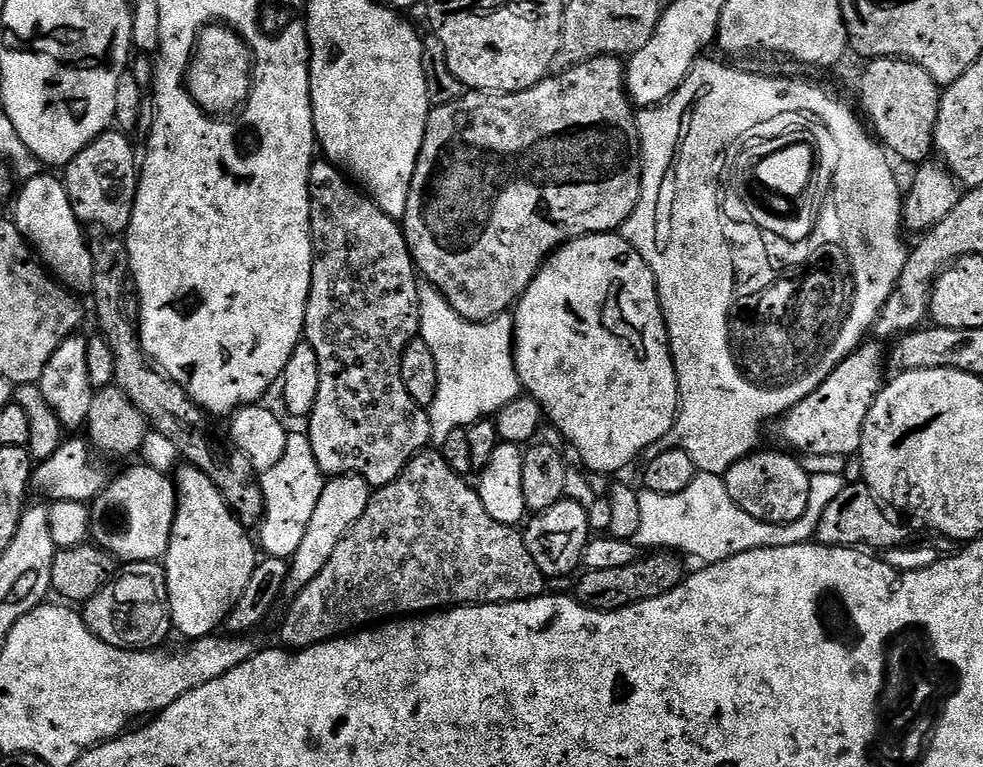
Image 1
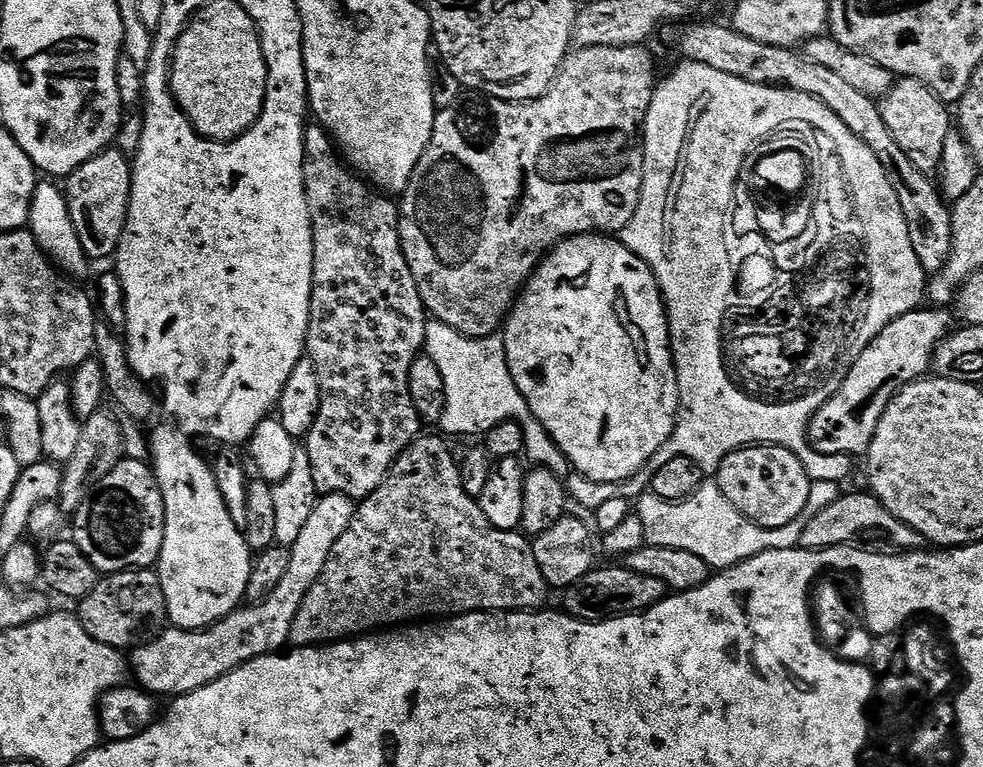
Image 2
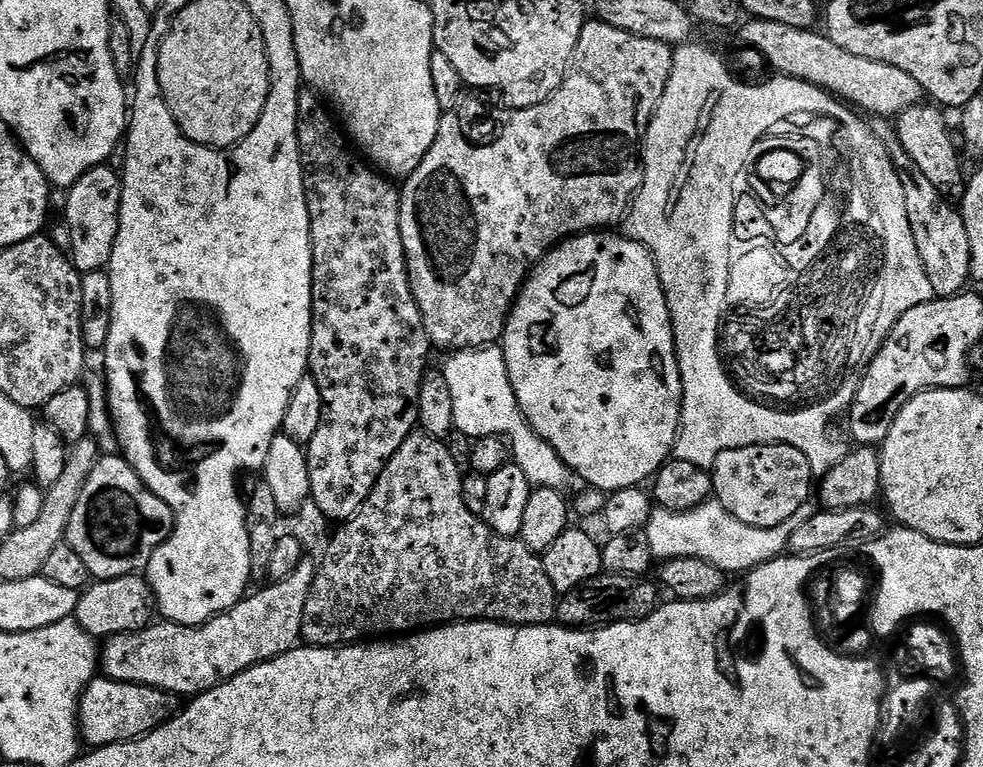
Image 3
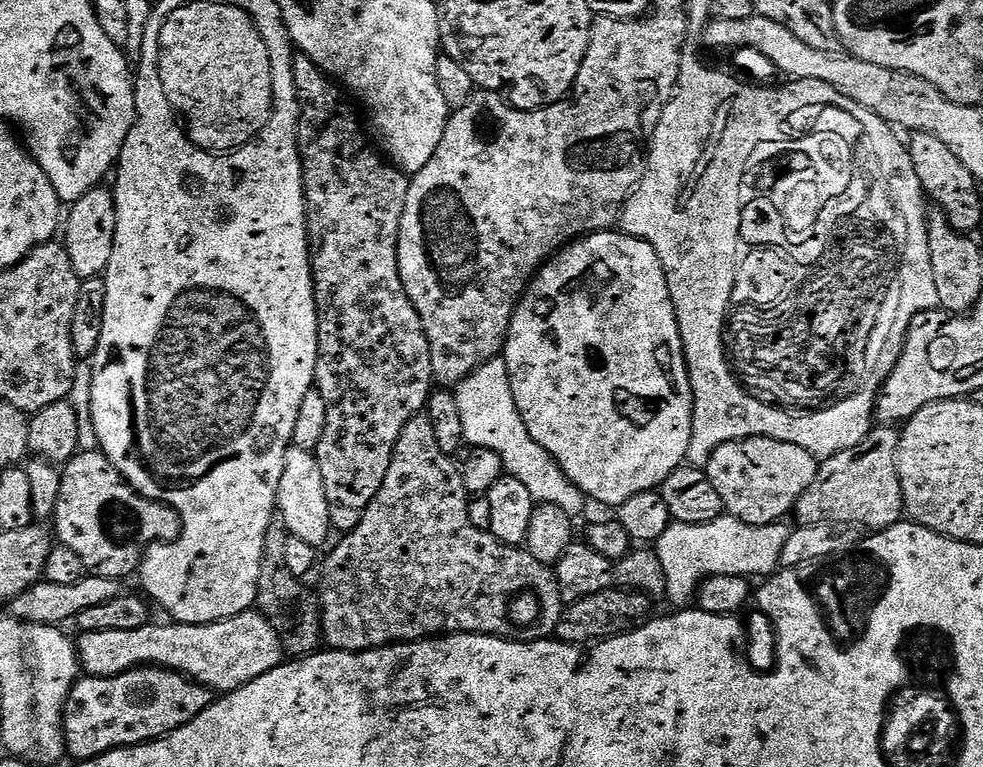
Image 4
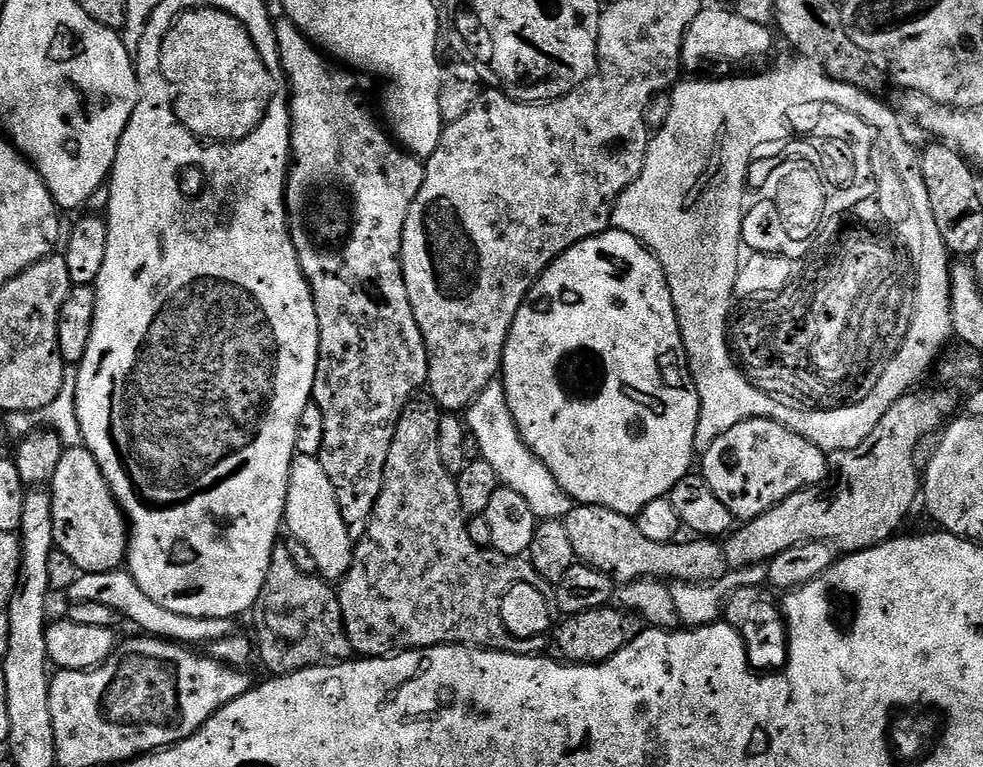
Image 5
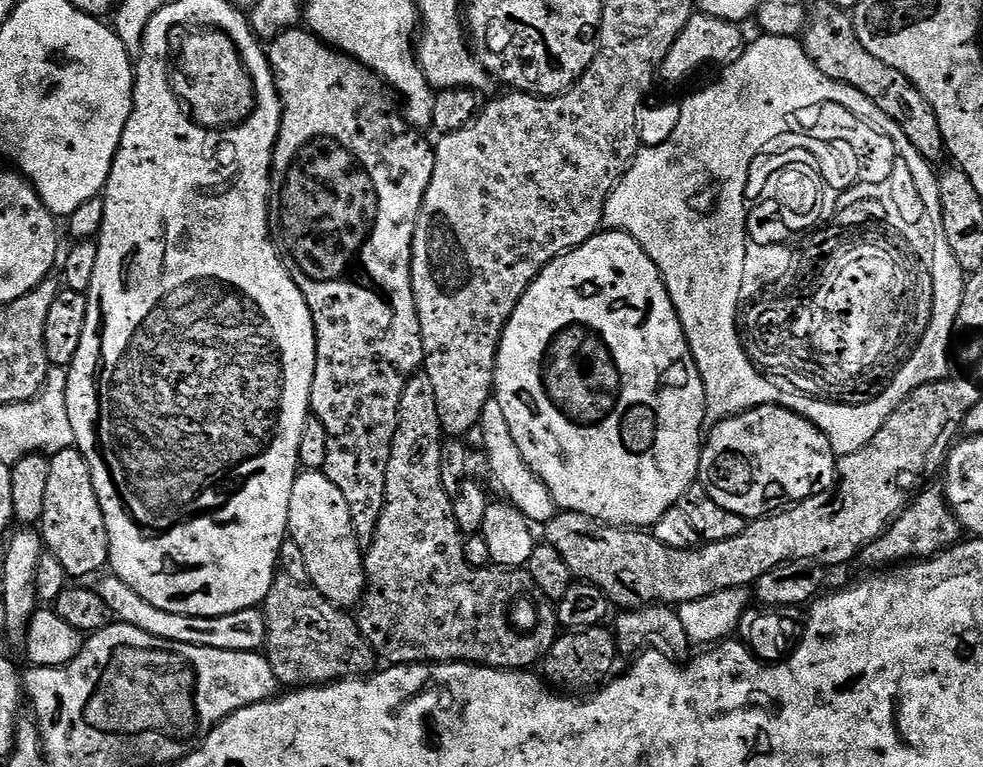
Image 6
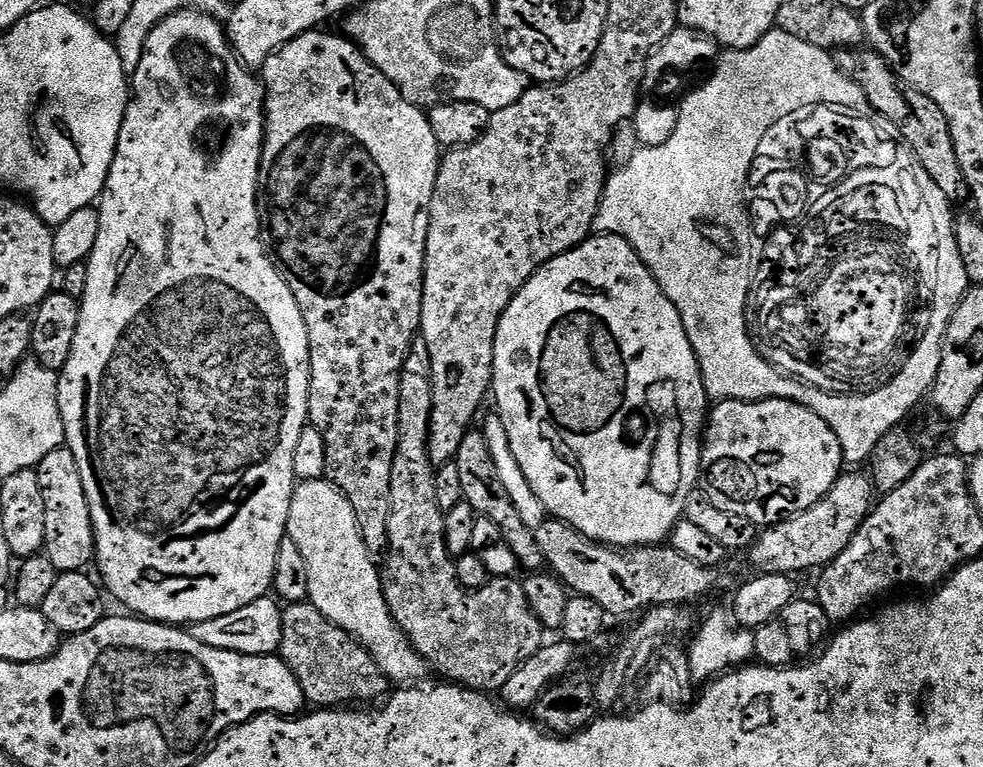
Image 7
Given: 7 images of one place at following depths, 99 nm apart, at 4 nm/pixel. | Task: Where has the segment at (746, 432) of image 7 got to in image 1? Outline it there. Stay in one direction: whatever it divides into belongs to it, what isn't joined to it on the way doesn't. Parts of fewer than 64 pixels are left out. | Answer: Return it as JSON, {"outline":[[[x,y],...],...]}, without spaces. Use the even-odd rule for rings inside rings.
{"outline":[[[757,450],[734,462],[734,466],[730,466],[730,470],[724,473],[724,485],[730,498],[734,498],[734,502],[742,506],[742,510],[746,510],[750,518],[758,518],[767,524],[785,524],[802,518],[802,513],[806,510],[806,502],[810,499],[810,476],[804,469],[803,463],[795,455],[784,452]]]}

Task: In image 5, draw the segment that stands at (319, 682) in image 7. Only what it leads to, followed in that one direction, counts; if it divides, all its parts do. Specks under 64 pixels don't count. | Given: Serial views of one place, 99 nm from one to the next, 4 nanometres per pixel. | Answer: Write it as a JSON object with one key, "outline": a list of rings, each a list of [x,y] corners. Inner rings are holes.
{"outline":[[[277,543],[272,552],[270,570],[250,619],[256,623],[254,642],[258,647],[258,660],[272,671],[269,673],[273,677],[316,668],[320,664],[353,659],[337,589],[319,575],[311,576],[298,570],[290,558],[287,543]]]}

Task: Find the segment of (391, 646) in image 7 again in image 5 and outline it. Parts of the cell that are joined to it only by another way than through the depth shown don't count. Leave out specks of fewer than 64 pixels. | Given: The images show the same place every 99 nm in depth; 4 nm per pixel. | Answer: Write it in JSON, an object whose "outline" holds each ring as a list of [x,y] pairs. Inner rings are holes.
{"outline":[[[297,456],[292,462],[290,482],[286,494],[284,524],[292,533],[291,539],[302,542],[307,552],[314,557],[317,573],[329,582],[339,582],[350,570],[354,541],[346,534],[346,522],[342,522],[342,510],[338,510],[338,498],[326,470],[322,470],[315,456]]]}

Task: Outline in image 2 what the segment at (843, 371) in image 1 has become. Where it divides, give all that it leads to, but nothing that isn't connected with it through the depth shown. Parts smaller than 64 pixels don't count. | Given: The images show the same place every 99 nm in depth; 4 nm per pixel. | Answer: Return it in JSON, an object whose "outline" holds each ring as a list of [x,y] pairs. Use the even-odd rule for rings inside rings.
{"outline":[[[921,306],[914,312],[907,312],[894,318],[894,322],[890,322],[890,326],[886,326],[886,330],[882,330],[882,334],[878,334],[878,338],[874,338],[874,342],[870,342],[870,346],[862,350],[862,354],[858,354],[842,386],[835,389],[829,395],[828,401],[814,414],[808,427],[810,446],[814,446],[818,454],[846,454],[853,458],[863,457],[874,438],[874,430],[878,430],[878,422],[882,422],[882,414],[886,414],[886,406],[890,406],[890,402],[906,385],[913,384],[916,380],[929,375],[932,355],[936,352],[937,346],[947,338],[948,333],[953,331],[953,328],[951,314],[940,306]]]}

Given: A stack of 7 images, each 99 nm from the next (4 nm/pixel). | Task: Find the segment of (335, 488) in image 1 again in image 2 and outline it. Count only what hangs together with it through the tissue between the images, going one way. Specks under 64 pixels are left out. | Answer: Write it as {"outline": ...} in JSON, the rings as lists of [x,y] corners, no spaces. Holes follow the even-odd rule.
{"outline":[[[342,494],[321,495],[317,499],[298,540],[291,545],[290,567],[268,599],[249,603],[249,608],[241,606],[203,630],[165,627],[153,640],[146,640],[131,649],[130,672],[140,679],[137,680],[139,687],[157,697],[184,696],[230,674],[254,658],[279,653],[288,644],[290,625],[294,623],[294,614],[298,614],[298,606],[302,606],[302,598],[306,598],[310,586],[318,582],[318,574],[322,574],[330,550],[334,550],[334,542],[346,534],[346,526],[350,526],[357,507],[357,501]]]}

